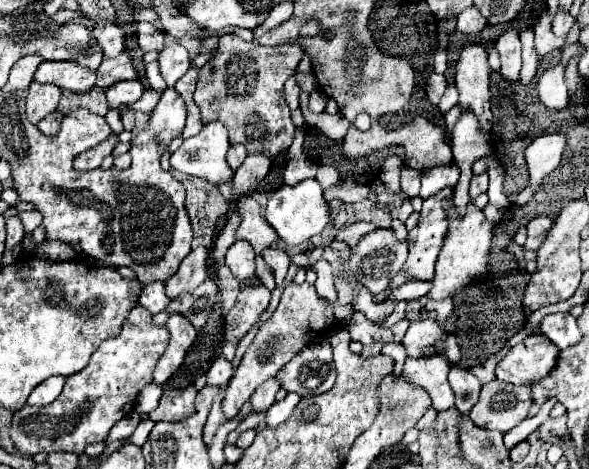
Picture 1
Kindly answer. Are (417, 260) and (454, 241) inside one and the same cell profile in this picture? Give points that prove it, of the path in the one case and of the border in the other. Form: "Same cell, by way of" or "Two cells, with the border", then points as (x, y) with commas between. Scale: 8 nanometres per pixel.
Two cells, with the border (432, 282), (435, 275), (435, 262), (447, 233), (447, 219), (445, 209), (443, 208), (443, 200), (453, 196)

